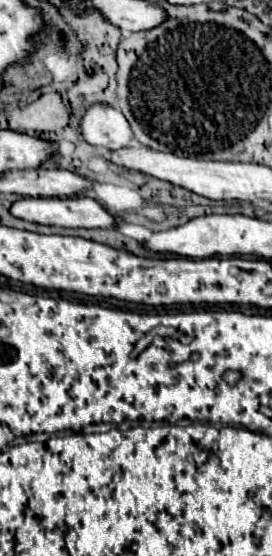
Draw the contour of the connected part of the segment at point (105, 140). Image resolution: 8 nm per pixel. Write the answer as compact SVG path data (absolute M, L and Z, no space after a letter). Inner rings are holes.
M102 102L86 108L80 120L80 134L96 148L122 148L122 144L130 144L130 140L134 140L130 124L122 112Z

